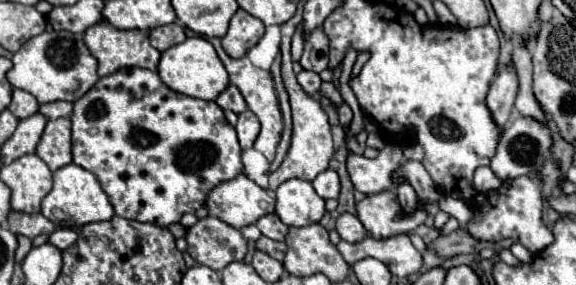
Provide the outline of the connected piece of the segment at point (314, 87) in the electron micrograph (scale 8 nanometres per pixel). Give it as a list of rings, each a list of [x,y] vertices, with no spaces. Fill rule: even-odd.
[[[300,71],[298,73],[298,83],[304,87],[304,91],[306,93],[310,93],[310,95],[314,95],[318,89],[320,89],[320,83],[322,83],[322,79],[320,79],[320,75],[318,73],[312,73],[312,71]]]

